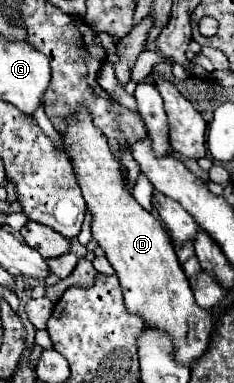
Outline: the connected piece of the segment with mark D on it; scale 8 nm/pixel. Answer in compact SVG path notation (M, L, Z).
M79 111L73 119L69 119L63 139L65 151L75 169L75 177L81 185L83 199L93 215L93 239L105 251L121 281L127 311L139 315L147 327L155 327L169 335L171 343L175 345L173 357L177 363L191 367L209 347L213 317L207 309L195 303L193 291L181 263L177 261L167 231L125 189L119 163L111 155L105 135L93 127L87 111Z

